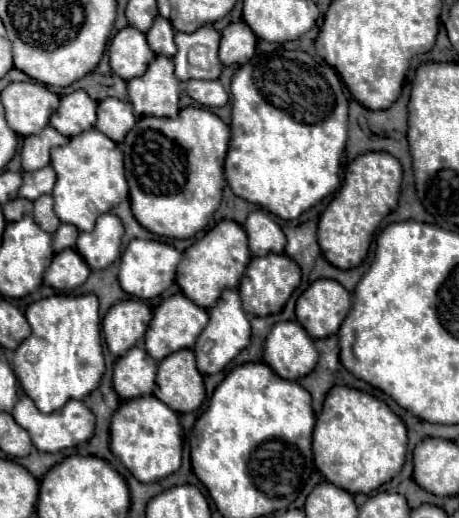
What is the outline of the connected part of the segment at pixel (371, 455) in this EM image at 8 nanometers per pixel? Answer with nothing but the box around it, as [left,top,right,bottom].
[313,385,407,493]

